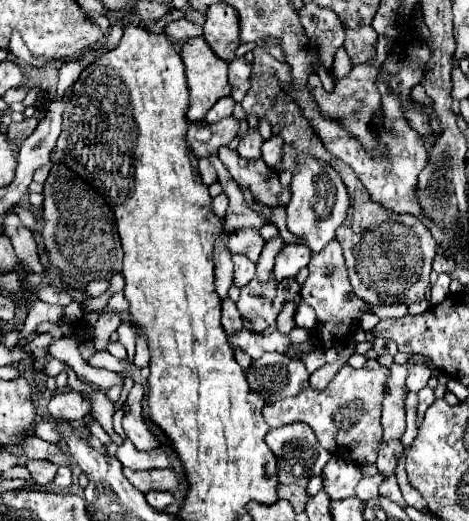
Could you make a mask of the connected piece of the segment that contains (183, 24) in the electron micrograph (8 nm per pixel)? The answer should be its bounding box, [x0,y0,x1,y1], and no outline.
[163,19,203,41]

